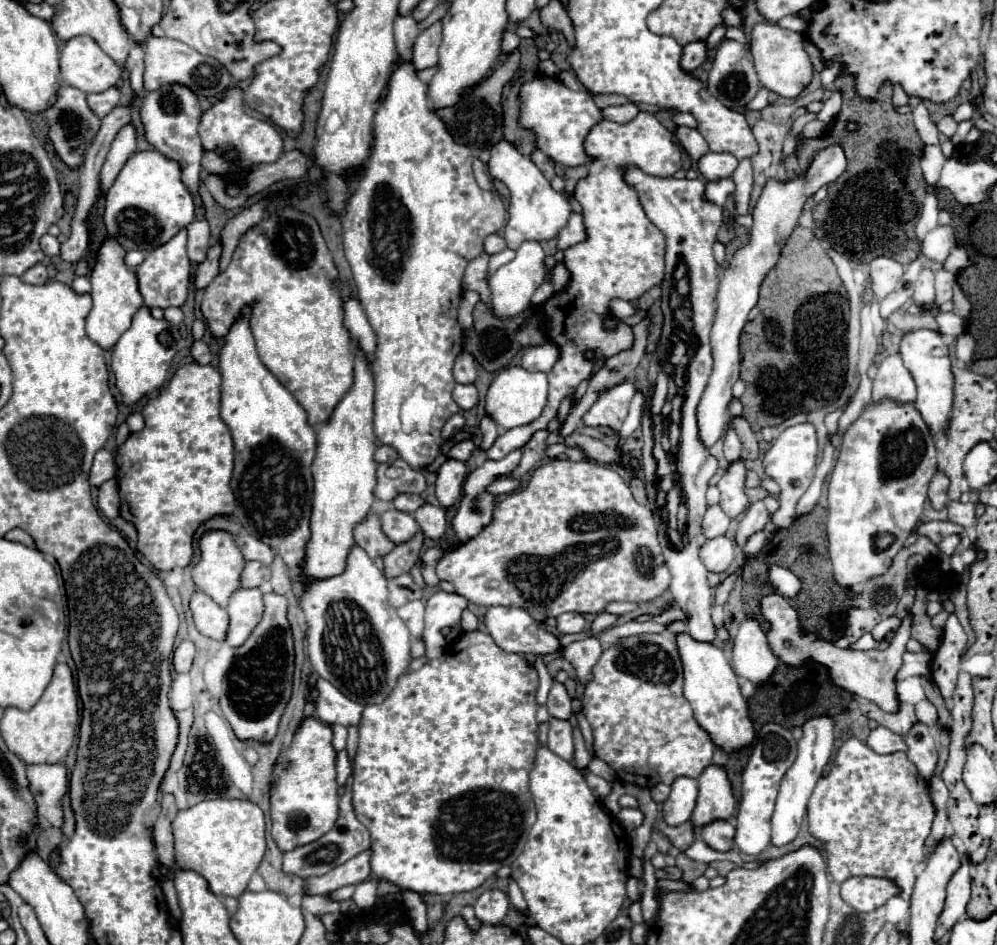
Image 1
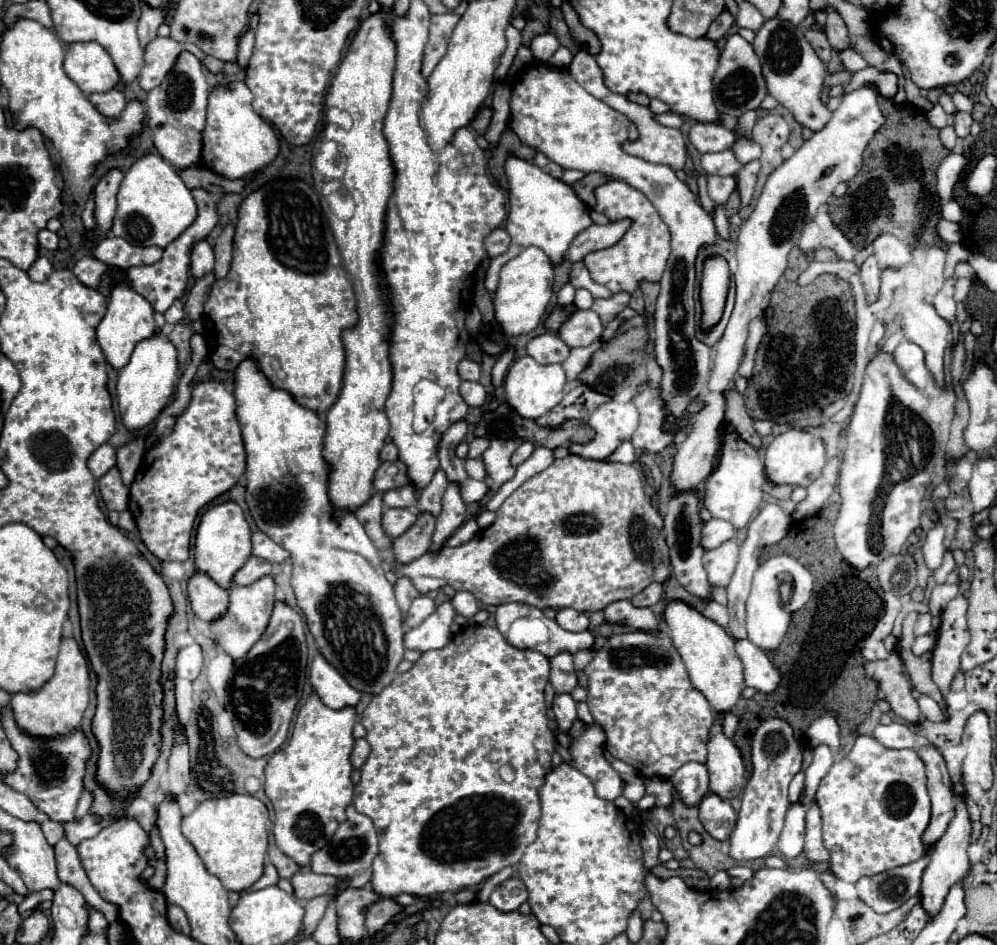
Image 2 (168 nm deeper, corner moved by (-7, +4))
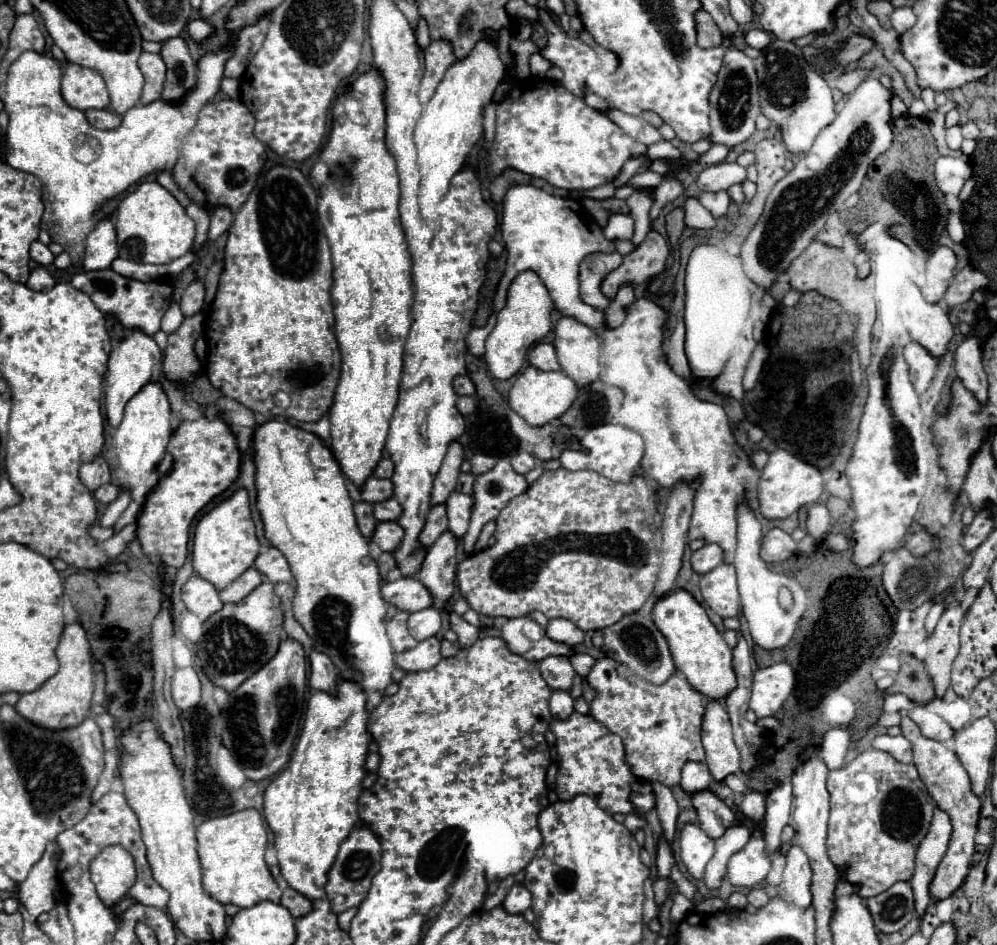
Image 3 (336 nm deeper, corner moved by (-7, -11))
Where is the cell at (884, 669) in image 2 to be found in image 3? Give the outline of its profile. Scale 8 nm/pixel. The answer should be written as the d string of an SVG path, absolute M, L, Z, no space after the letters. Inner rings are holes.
M909 718L901 720L901 730L903 736L911 742L913 746L913 764L919 772L919 778L923 780L923 784L927 786L927 792L931 792L931 798L935 800L937 808L947 812L951 826L953 826L953 834L951 834L951 842L949 842L949 850L945 854L945 858L941 860L937 874L931 882L931 896L937 900L943 900L947 896L951 896L965 880L967 870L971 866L971 858L975 854L975 832L977 832L977 824L979 824L979 812L981 812L981 800L975 796L975 792L971 790L971 780L967 770L963 768L963 764L959 762L959 758L955 756L953 750L949 750L945 744L929 740L925 736L921 736L917 724Z

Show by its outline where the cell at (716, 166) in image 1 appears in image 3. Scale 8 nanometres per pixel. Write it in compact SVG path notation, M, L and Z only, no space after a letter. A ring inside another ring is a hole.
M719 162L713 166L705 166L697 176L697 188L701 192L719 192L727 190L733 184L741 184L745 180L745 168L739 164Z

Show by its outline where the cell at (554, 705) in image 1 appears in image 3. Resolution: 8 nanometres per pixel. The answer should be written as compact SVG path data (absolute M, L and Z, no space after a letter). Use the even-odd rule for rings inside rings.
M547 656L537 662L541 676L553 690L571 690L575 670L567 656Z

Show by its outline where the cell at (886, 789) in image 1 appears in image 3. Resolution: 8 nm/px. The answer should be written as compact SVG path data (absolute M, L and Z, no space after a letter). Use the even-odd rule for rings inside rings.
M871 748L845 768L829 772L827 788L831 792L827 852L835 866L847 870L845 878L861 886L859 896L871 898L899 880L911 880L917 846L933 818L933 800L929 800L917 768Z

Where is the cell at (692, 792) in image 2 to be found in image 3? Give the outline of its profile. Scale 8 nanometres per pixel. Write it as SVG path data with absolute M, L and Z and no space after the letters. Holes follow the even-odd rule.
M687 762L683 766L683 778L681 778L681 786L687 794L699 792L699 790L707 790L711 784L713 776L709 774L709 768L705 762Z

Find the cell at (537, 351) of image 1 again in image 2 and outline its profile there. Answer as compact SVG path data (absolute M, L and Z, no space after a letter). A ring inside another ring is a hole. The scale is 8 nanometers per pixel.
M543 333L527 343L527 355L531 355L541 365L563 363L569 357L569 351L571 349L567 349L567 345L563 345L555 333Z

